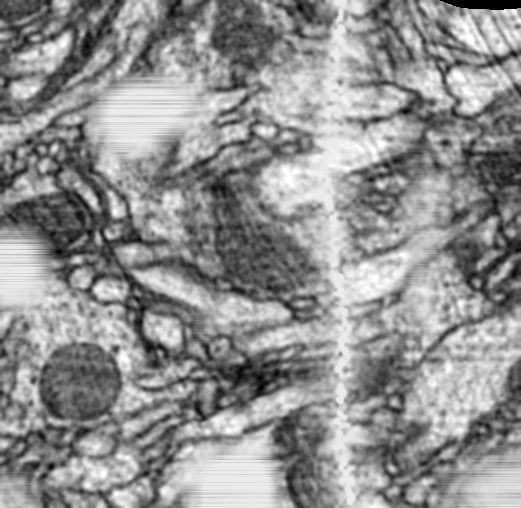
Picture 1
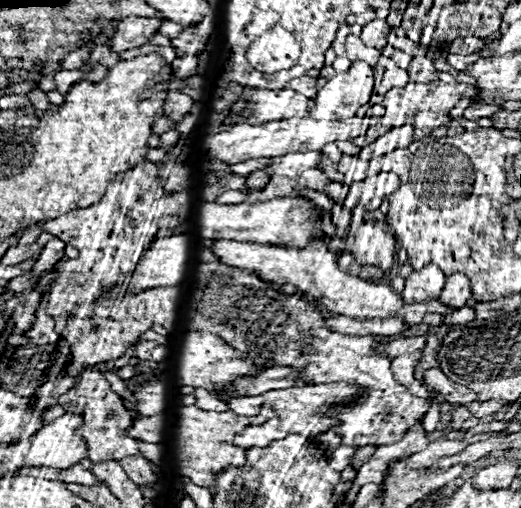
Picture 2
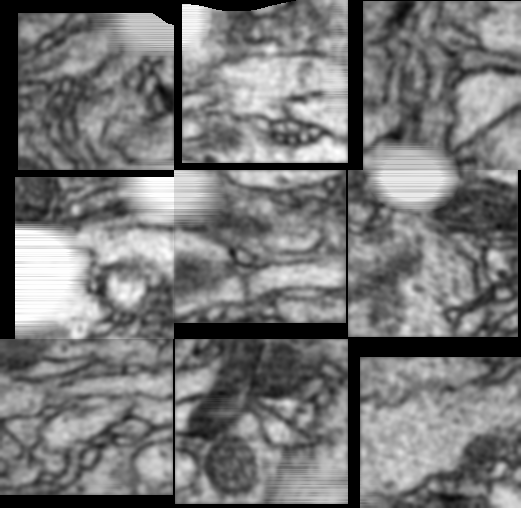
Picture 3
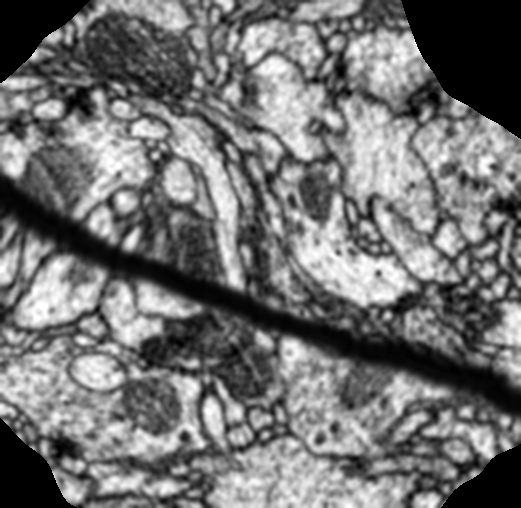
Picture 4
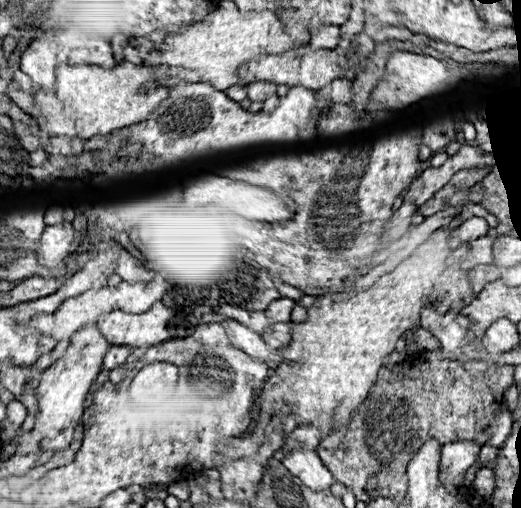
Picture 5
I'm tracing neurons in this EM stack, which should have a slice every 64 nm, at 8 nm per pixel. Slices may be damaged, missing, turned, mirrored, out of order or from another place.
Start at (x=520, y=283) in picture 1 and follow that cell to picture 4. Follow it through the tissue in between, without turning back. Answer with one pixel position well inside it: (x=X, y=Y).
(x=460, y=454)

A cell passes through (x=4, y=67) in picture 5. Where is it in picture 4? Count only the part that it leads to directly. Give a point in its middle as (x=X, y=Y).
(x=228, y=3)

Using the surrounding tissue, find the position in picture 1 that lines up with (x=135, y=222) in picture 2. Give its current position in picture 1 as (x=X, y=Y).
(x=411, y=313)

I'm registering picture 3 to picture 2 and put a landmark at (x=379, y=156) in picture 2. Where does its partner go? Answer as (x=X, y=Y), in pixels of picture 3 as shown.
(x=82, y=354)

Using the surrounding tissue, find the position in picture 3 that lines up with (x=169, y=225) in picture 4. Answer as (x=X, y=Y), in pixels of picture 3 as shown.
(x=147, y=310)

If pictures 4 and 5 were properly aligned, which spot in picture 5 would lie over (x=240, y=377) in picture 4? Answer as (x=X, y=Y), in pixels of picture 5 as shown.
(x=240, y=291)

